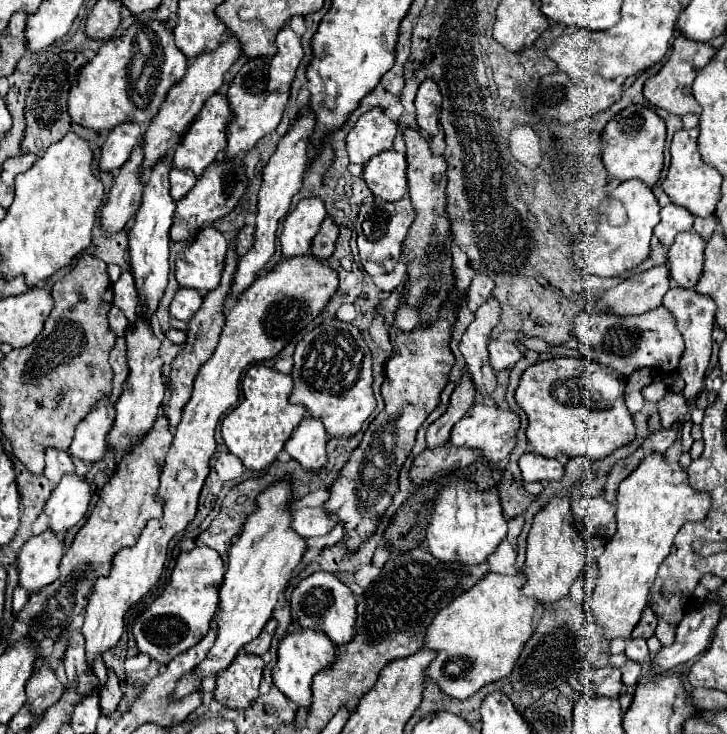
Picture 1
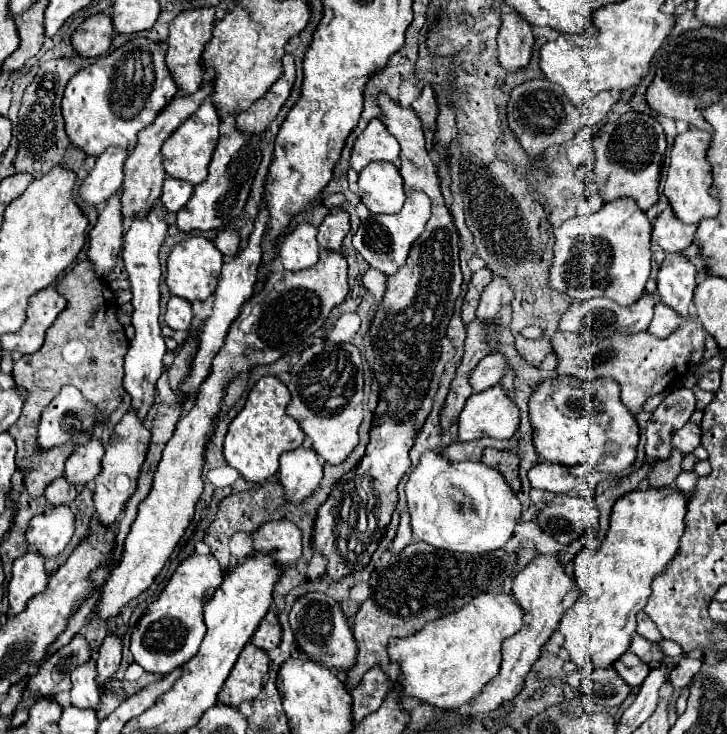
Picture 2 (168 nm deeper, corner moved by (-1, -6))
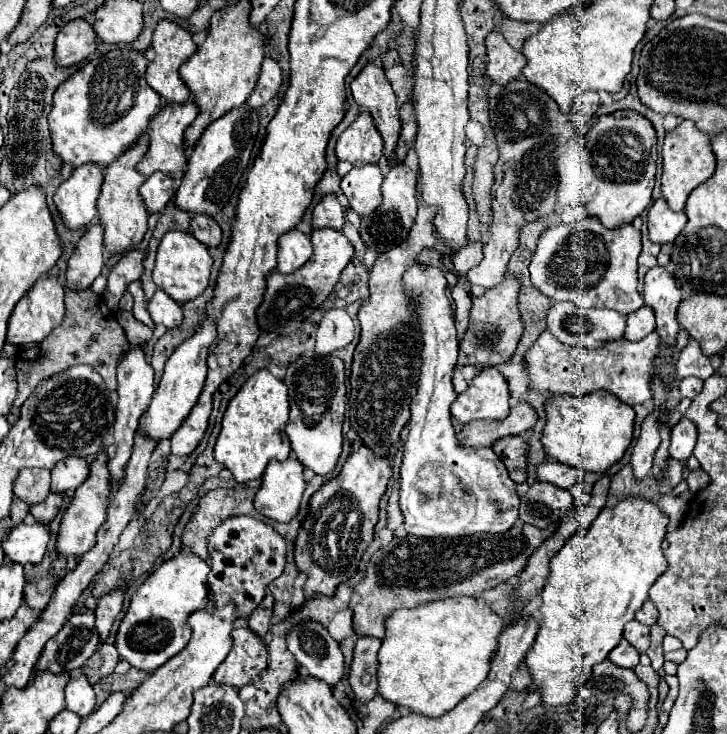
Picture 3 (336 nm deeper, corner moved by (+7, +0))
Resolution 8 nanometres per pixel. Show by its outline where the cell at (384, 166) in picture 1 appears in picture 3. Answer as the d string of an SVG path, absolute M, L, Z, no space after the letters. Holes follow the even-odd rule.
M356 163L348 175L342 177L342 191L348 205L360 215L370 215L382 205L384 173L376 163Z

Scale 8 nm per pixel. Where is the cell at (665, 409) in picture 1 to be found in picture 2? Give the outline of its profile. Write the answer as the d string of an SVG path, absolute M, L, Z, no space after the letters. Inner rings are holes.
M686 423L682 429L678 429L672 437L672 447L678 449L682 455L694 453L694 449L700 445L700 427L696 423Z

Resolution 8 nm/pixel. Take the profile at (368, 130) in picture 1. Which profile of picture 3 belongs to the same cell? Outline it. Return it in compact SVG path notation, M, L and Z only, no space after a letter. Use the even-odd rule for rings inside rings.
M362 111L360 117L338 137L336 155L348 163L378 163L382 157L382 137L374 127L372 115Z

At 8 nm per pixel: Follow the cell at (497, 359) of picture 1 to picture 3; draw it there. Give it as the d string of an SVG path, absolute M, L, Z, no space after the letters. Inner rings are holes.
M476 365L456 367L456 369L454 369L454 377L452 377L452 383L454 383L456 393L464 393L464 389L468 387L468 383L470 383L478 373L480 373L480 367L476 367Z

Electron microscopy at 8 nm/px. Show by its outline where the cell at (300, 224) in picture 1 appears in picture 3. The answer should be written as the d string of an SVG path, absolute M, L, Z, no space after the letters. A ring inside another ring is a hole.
M292 229L284 233L278 239L278 271L280 273L292 273L294 269L302 267L312 255L310 237L304 235L298 229Z

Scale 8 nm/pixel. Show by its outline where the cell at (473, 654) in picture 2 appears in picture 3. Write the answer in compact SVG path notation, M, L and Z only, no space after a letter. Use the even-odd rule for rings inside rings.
M452 597L416 609L398 609L384 627L386 637L378 651L378 693L398 707L440 717L486 679L504 621L476 597Z

